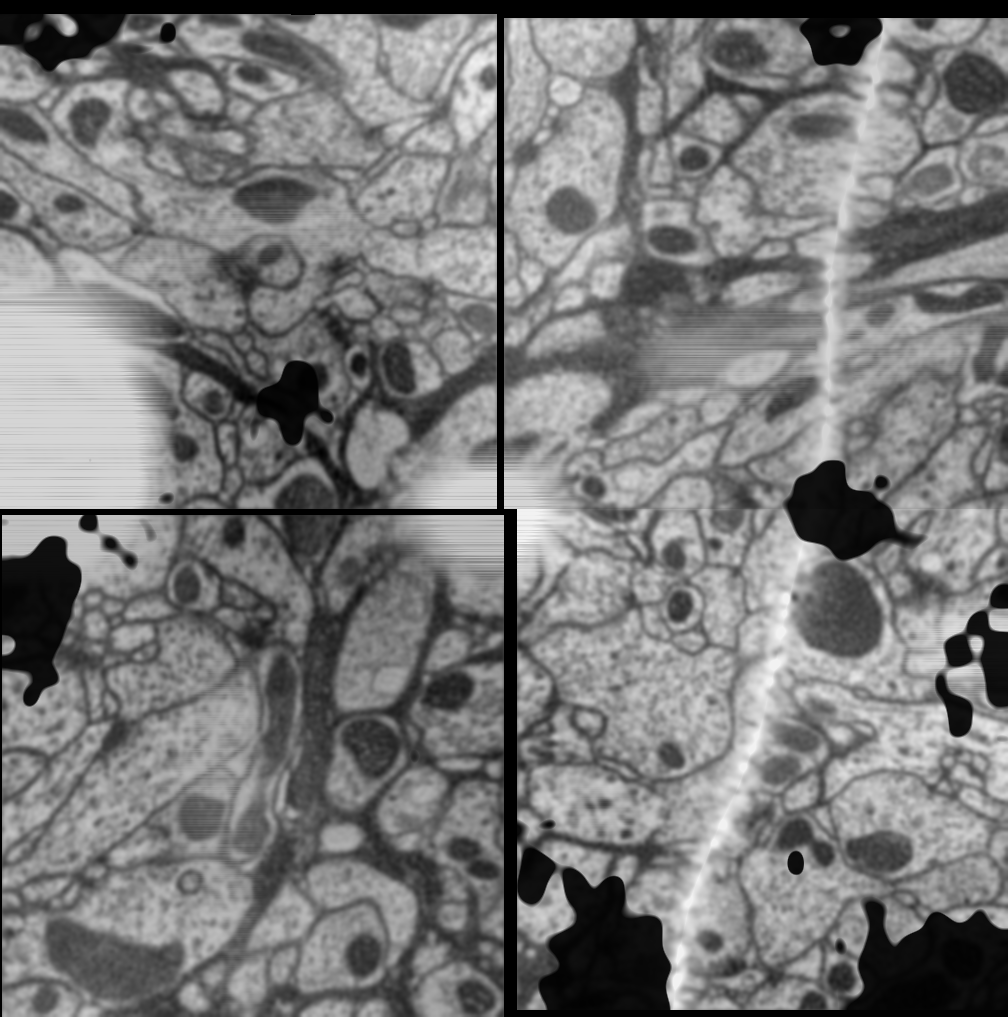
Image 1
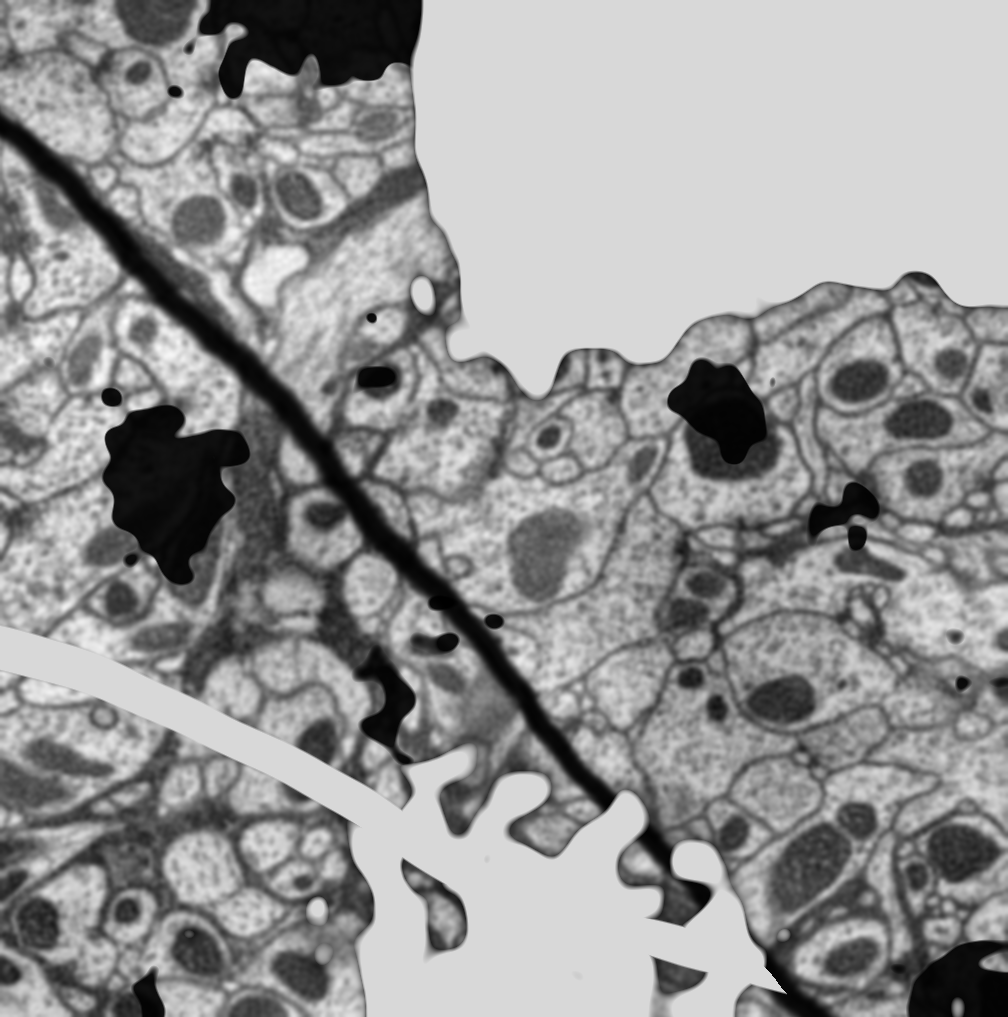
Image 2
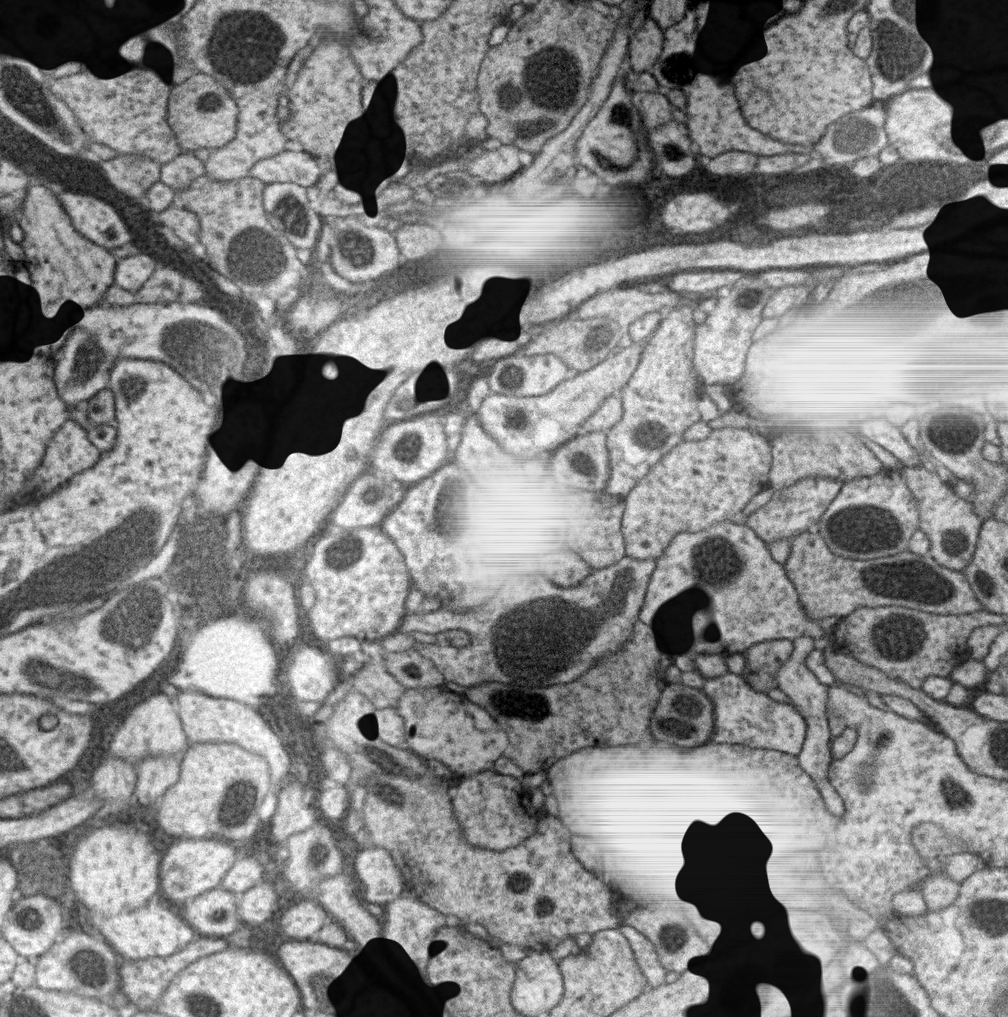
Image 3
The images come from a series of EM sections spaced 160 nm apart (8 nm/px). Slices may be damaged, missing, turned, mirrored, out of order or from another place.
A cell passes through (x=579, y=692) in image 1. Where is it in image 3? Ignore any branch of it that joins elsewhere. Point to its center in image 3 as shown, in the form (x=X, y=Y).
(x=509, y=635)

